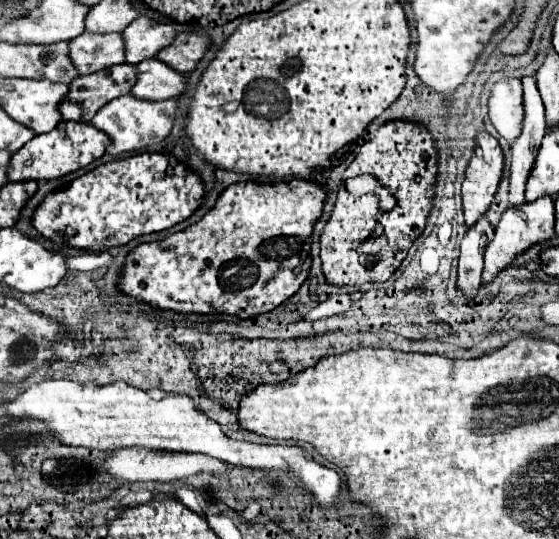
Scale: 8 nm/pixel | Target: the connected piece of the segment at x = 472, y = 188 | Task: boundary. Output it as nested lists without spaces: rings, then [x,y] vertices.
[[[478,132],[474,140],[476,152],[466,166],[462,182],[462,208],[468,226],[472,226],[488,210],[504,166],[502,148],[494,136]]]

